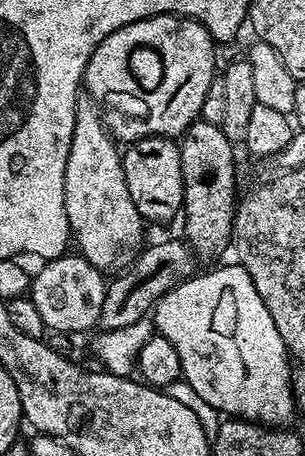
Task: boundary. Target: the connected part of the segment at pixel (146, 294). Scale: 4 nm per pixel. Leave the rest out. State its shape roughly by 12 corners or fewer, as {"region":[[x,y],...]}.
{"region":[[184,239],[141,249],[105,288],[99,323],[149,316],[197,272]]}

